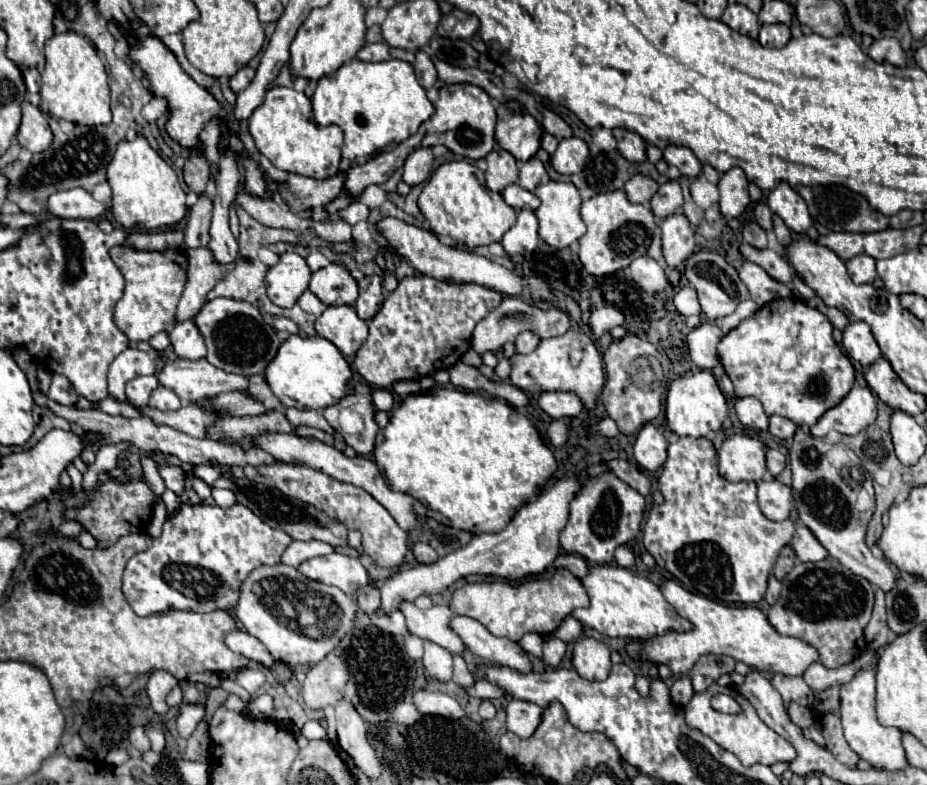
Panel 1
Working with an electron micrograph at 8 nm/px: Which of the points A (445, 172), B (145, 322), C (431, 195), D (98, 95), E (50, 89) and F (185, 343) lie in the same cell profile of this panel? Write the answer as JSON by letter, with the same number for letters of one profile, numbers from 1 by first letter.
{"A":1,"B":2,"C":1,"D":3,"E":3,"F":4}

